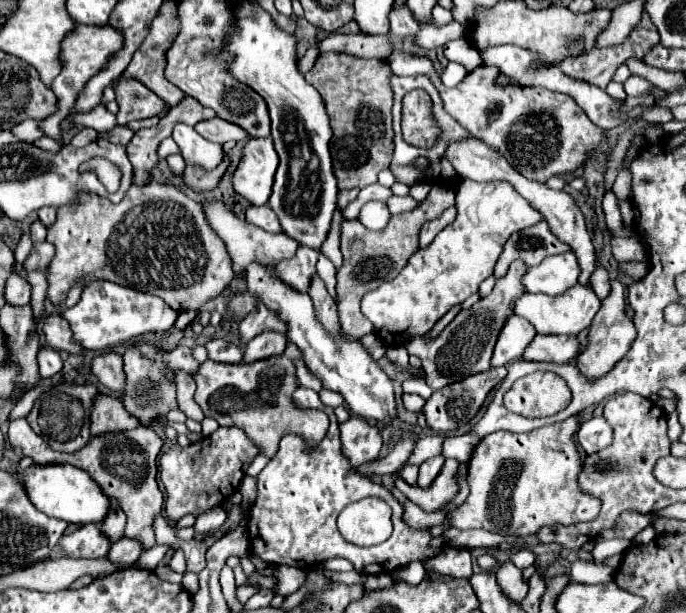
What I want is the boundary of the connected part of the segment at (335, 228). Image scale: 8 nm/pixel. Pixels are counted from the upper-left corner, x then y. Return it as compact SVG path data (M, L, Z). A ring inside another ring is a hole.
M338 209L335 210L327 239L321 246L322 253L334 264L336 271L342 266L343 257L340 251L340 228L342 216Z

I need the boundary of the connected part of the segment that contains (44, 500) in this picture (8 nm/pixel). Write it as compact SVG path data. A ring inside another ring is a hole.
M60 464L60 466L32 466L26 472L22 472L20 482L28 490L28 496L32 504L58 520L64 520L68 524L100 524L106 518L106 512L110 508L110 498L102 492L102 488L90 478L88 472L82 468L76 468L72 464Z

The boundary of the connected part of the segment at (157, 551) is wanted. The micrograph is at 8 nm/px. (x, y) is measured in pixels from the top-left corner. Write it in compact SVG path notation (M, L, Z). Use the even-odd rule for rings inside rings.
M154 544L154 548L148 548L146 554L140 556L140 560L136 562L138 568L148 568L148 570L154 570L166 556L166 552L170 552L172 546L162 546L162 544Z

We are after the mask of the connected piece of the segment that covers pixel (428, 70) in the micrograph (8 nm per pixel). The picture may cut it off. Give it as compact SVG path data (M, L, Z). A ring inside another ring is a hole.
M396 50L390 54L388 64L396 76L428 74L440 90L446 112L454 116L472 136L496 152L502 152L502 156L506 156L506 160L530 180L546 182L556 174L574 172L584 166L606 140L604 130L598 128L586 112L582 112L582 108L578 108L572 96L540 86L500 86L496 84L500 74L496 66L478 66L468 72L458 86L446 88L432 66L432 60L426 56Z

